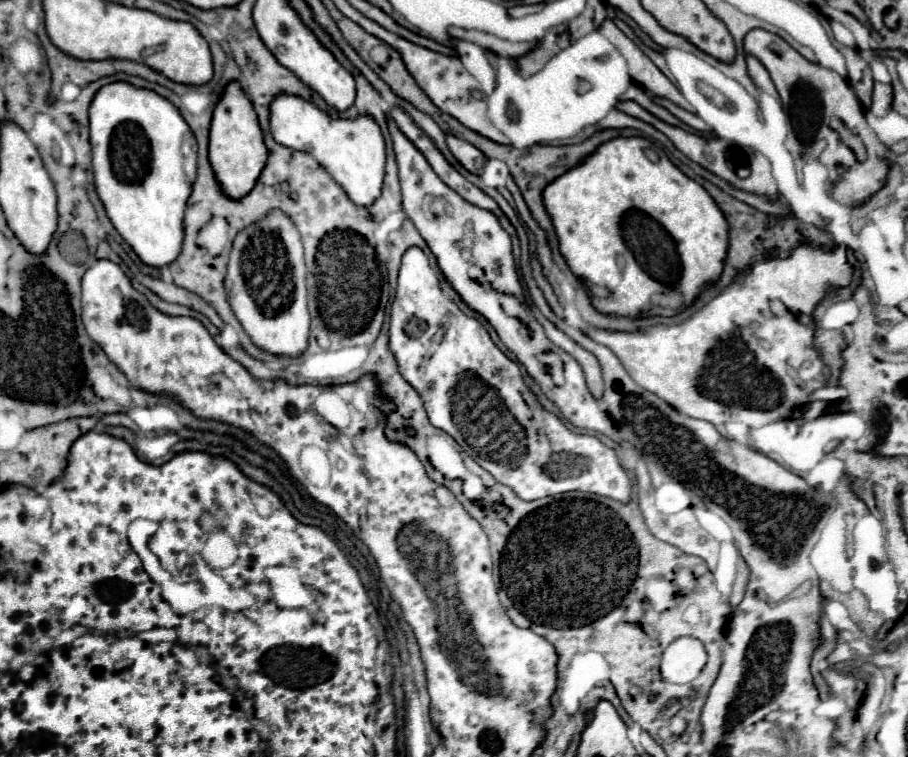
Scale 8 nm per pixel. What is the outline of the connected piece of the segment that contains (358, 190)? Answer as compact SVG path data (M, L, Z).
M277 96L271 110L271 134L273 138L293 150L311 152L313 158L327 168L337 184L343 186L347 196L357 206L371 206L379 194L385 174L385 140L379 124L373 116L363 114L357 118L331 118L327 112L301 100L301 96Z

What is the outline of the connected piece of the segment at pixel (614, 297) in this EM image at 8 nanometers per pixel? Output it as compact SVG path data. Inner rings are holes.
M641 136L609 140L609 142L601 144L597 148L597 152L593 152L593 156L589 156L589 160L581 162L577 168L569 170L565 176L559 176L557 180L553 180L553 184L549 184L549 188L545 188L545 192L543 192L545 208L553 220L555 232L559 236L561 254L565 256L571 272L579 280L583 280L583 284L587 286L589 296L593 300L593 306L601 314L607 314L607 316L627 316L627 318L637 318L637 316L671 318L671 316L677 316L681 310L689 308L709 284L717 282L721 278L721 272L723 272L725 248L729 248L729 224L725 224L723 212L717 208L717 204L713 204L713 198L705 192L705 188L699 186L695 180L687 178L677 166L673 166L663 152L661 152L661 158L657 162L651 162L647 158L649 148L653 148L653 144Z

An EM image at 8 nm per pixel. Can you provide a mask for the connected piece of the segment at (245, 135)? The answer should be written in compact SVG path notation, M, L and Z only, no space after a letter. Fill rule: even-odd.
M237 80L225 86L223 96L215 106L213 122L211 122L211 136L209 136L209 160L221 184L221 190L229 198L241 198L249 194L265 166L267 148L263 144L263 134L257 122L257 114L243 86Z

